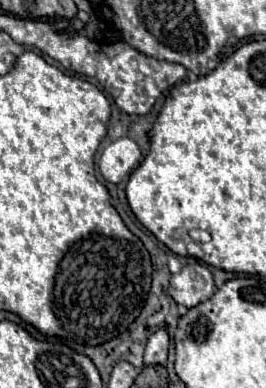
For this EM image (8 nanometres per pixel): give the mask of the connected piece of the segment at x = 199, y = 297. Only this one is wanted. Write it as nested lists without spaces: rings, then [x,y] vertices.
[[[188,264],[182,268],[182,272],[170,278],[172,298],[186,308],[194,308],[200,302],[210,300],[214,292],[216,292],[214,278],[210,270],[202,264]]]

